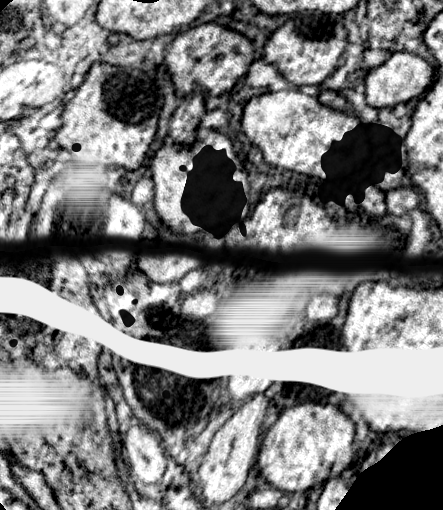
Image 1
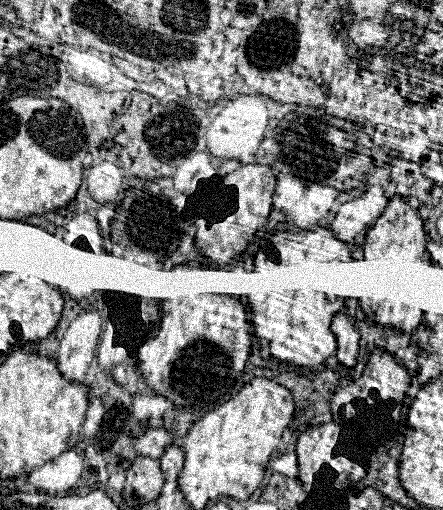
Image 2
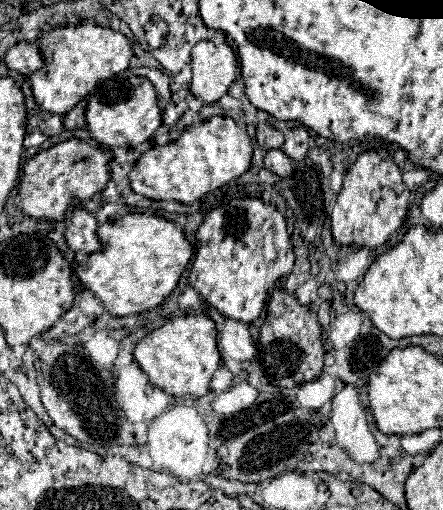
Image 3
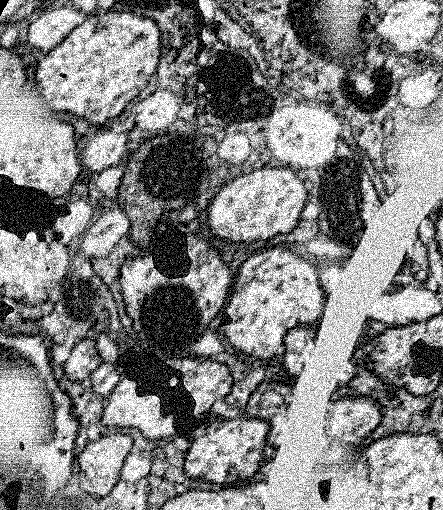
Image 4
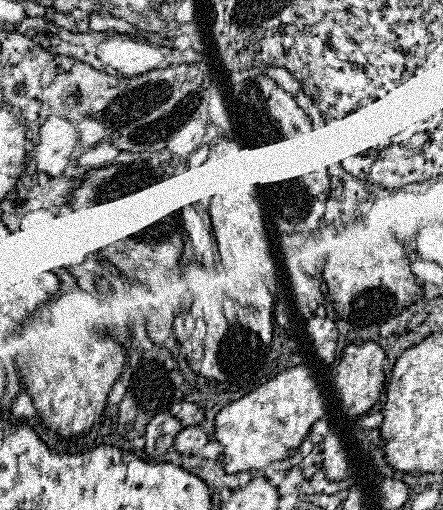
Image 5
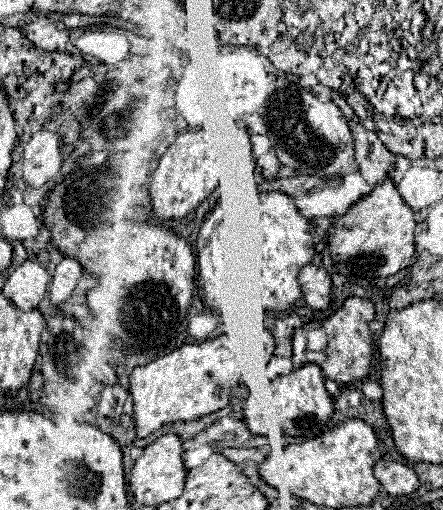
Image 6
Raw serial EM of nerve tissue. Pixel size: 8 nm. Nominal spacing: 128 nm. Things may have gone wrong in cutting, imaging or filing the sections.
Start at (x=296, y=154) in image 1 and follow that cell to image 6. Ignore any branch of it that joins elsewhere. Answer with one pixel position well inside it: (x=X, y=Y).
(x=186, y=387)

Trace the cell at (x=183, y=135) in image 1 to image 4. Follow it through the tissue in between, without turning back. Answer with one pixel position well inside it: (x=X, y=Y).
(x=301, y=345)

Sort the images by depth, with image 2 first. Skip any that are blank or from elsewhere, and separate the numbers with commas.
2, 4, 6, 5, 3, 1

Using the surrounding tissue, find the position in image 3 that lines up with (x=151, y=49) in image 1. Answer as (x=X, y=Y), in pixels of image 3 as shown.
(x=6, y=219)

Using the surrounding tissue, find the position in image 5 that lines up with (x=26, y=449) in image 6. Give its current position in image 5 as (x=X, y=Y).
(x=99, y=484)

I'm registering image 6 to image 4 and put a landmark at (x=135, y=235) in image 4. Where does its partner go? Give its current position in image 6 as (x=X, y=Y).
(x=89, y=275)

